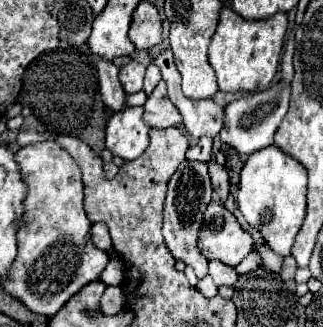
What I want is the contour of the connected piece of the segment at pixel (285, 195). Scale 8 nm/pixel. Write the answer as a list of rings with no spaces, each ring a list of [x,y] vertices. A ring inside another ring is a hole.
[[[276,145],[264,147],[252,153],[244,163],[236,201],[244,219],[262,233],[270,249],[286,257],[306,217],[306,169],[292,157],[286,157]]]

